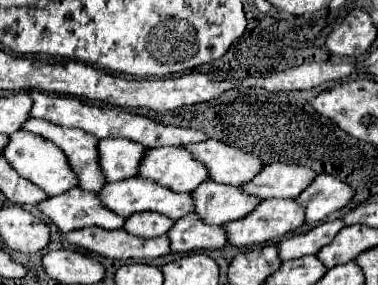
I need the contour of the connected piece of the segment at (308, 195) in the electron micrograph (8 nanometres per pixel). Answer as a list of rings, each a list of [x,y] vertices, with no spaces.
[[[319,174],[317,180],[295,198],[305,208],[307,222],[323,222],[333,212],[343,210],[355,196],[355,190],[335,176]]]

